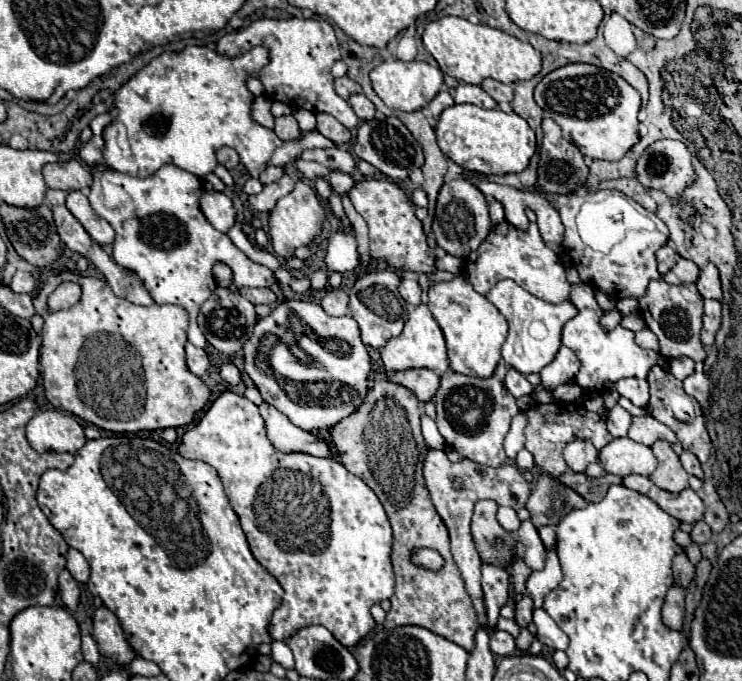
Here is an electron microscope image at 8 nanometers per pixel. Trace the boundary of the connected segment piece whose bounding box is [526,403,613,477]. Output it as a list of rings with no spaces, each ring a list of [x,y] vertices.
[[[550,403],[550,405],[534,405],[526,411],[528,425],[526,425],[526,449],[532,453],[534,463],[550,473],[552,477],[560,477],[568,471],[568,465],[562,457],[562,449],[568,441],[587,439],[598,451],[606,446],[613,437],[607,431],[606,423],[594,412],[586,411],[578,403]]]

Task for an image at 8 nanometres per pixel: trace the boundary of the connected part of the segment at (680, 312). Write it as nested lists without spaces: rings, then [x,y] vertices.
[[[662,279],[650,281],[648,291],[644,297],[638,299],[640,315],[646,321],[648,329],[658,337],[660,341],[660,355],[666,359],[678,359],[678,357],[690,357],[694,361],[704,361],[706,351],[700,341],[700,329],[702,329],[702,297],[696,289],[696,285],[670,285]]]

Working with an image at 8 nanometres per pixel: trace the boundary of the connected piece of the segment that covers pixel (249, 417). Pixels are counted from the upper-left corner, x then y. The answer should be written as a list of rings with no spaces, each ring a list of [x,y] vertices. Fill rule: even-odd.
[[[224,391],[210,405],[200,423],[186,431],[178,453],[186,459],[204,461],[218,471],[252,555],[284,589],[282,605],[274,611],[270,621],[270,635],[276,641],[288,641],[302,627],[324,625],[344,647],[356,647],[356,643],[376,627],[370,607],[390,599],[394,593],[394,571],[390,563],[392,529],[384,507],[362,479],[352,475],[336,459],[280,453],[264,433],[264,419],[258,407],[232,391]]]

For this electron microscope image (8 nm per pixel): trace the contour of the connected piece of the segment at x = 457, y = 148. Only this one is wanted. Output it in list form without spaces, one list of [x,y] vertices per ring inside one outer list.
[[[452,105],[438,117],[436,143],[440,151],[468,171],[482,175],[520,173],[528,167],[530,157],[536,151],[536,137],[530,125],[516,113],[504,113],[500,109],[488,111],[476,105]]]

